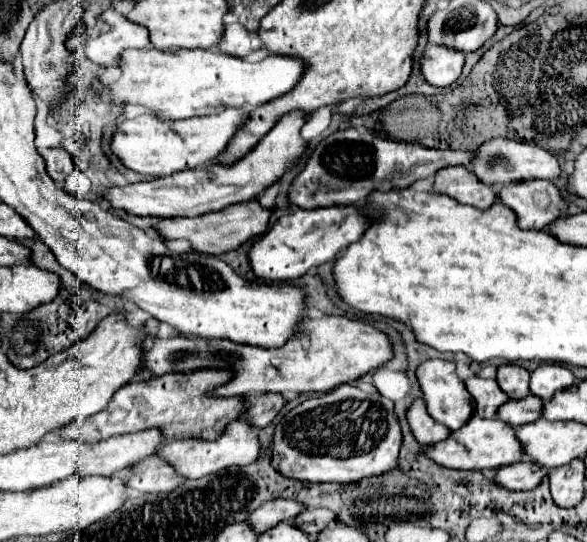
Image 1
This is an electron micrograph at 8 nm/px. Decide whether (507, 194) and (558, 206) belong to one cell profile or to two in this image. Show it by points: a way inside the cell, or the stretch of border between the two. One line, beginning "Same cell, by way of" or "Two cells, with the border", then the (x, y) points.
Same cell, by way of (539, 215)

